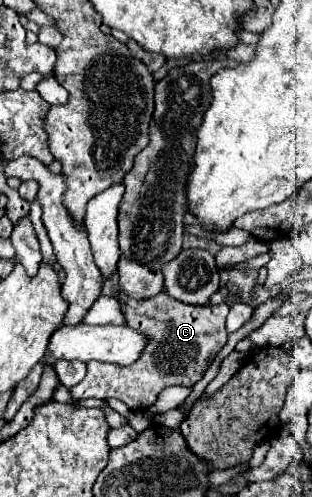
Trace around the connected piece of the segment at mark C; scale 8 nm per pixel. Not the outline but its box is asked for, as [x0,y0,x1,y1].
[71,289,229,411]

